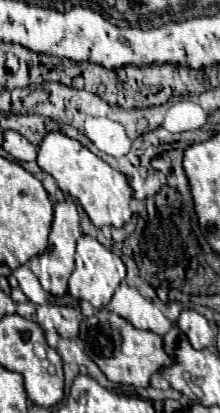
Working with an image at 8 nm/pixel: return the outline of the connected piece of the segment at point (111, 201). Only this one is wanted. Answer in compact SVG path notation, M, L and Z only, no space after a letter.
M47 133L43 143L39 145L37 165L57 181L63 193L75 197L81 203L81 207L85 209L95 227L123 227L131 219L129 199L133 191L127 183L127 177L111 165L107 165L79 141L69 139L63 133Z

